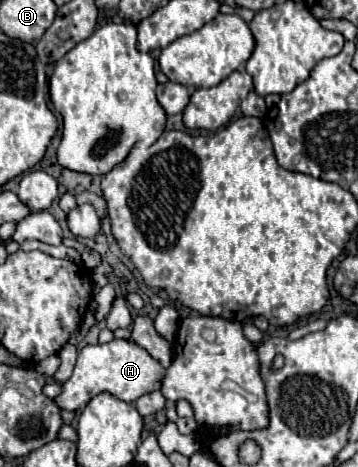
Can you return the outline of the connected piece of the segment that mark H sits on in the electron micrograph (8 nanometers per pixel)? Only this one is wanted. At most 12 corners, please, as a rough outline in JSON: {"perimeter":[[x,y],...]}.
{"perimeter":[[132,340],[80,348],[54,398],[84,408],[108,392],[134,402],[166,370]]}

